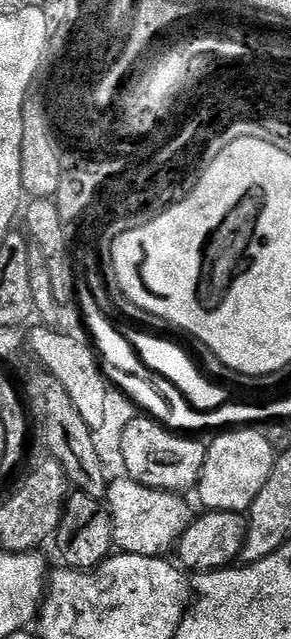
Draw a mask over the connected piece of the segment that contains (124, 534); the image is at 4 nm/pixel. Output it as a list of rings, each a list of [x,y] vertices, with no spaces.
[[[121,478],[107,485],[106,507],[112,519],[112,543],[120,552],[143,556],[164,556],[177,547],[194,519],[194,511],[183,495],[163,492],[138,482]]]

